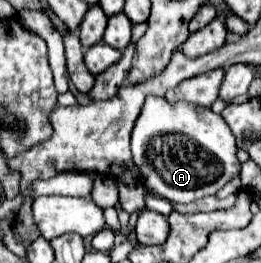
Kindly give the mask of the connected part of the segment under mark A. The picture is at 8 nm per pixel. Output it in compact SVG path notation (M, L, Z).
M146 96L142 112L132 130L132 160L142 172L142 184L156 196L170 202L192 202L216 194L240 172L236 140L228 124L210 108L178 102L170 104L160 96Z

